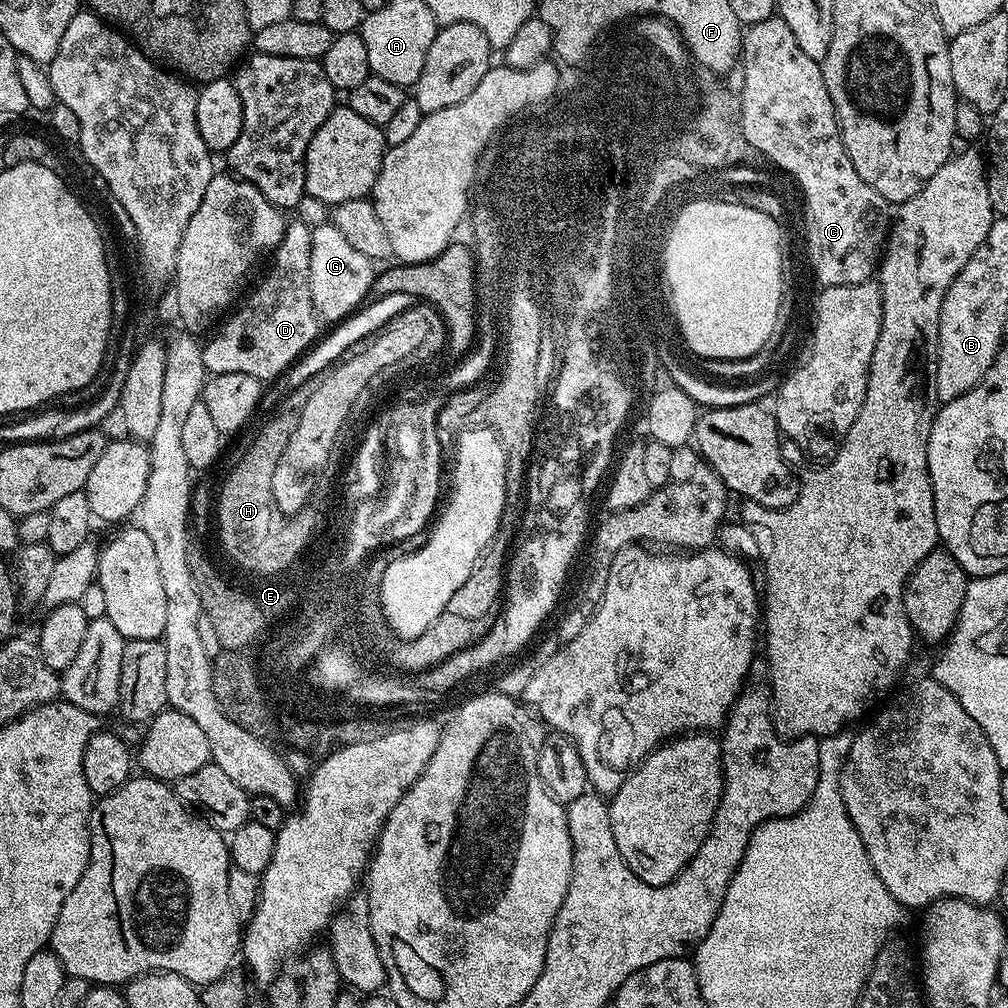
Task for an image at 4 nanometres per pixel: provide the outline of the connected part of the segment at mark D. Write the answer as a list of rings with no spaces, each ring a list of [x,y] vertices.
[[[299,218],[289,219],[285,223],[282,242],[278,242],[278,246],[272,249],[270,253],[272,261],[268,264],[268,273],[257,282],[256,289],[248,297],[246,297],[247,295],[243,297],[243,300],[245,299],[244,305],[236,313],[233,311],[211,333],[211,335],[213,334],[212,341],[203,345],[202,362],[204,363],[205,373],[213,376],[250,374],[262,382],[272,382],[281,373],[287,372],[293,364],[312,348],[314,341],[317,339],[316,331],[322,327],[322,324],[317,317],[316,308],[312,305],[310,282],[308,281],[310,278],[311,241],[312,228],[304,224]]]

